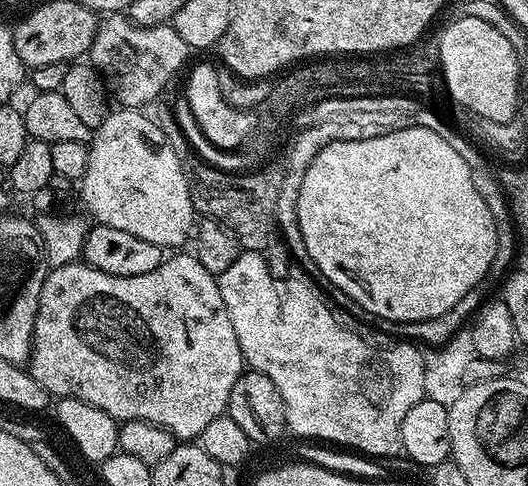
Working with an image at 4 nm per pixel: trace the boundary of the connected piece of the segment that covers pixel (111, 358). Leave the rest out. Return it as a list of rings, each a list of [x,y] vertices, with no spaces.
[[[175,253],[172,257],[164,258],[161,265],[157,265],[157,269],[153,269],[153,273],[141,273],[141,277],[117,277],[111,276],[109,273],[102,272],[101,269],[93,268],[90,264],[84,261],[76,261],[61,265],[60,267],[52,267],[48,270],[45,277],[45,285],[41,289],[41,301],[39,302],[39,312],[35,318],[35,332],[33,333],[33,341],[31,342],[31,358],[29,360],[29,370],[33,381],[37,381],[37,385],[41,385],[48,393],[48,396],[58,397],[59,399],[76,399],[77,401],[85,401],[89,405],[93,405],[97,409],[101,409],[105,413],[109,413],[109,417],[113,417],[117,421],[128,423],[134,419],[141,421],[149,421],[153,425],[163,427],[169,433],[175,435],[179,441],[195,441],[205,429],[205,425],[209,425],[209,421],[217,421],[217,417],[221,417],[228,410],[230,405],[230,394],[233,390],[233,385],[236,384],[239,375],[245,371],[243,362],[243,354],[241,353],[241,345],[237,345],[237,333],[233,333],[233,321],[229,321],[229,309],[225,309],[225,301],[221,301],[221,289],[216,276],[209,273],[209,269],[205,269],[205,265],[201,265],[201,261],[194,254],[179,255],[183,253]]]

